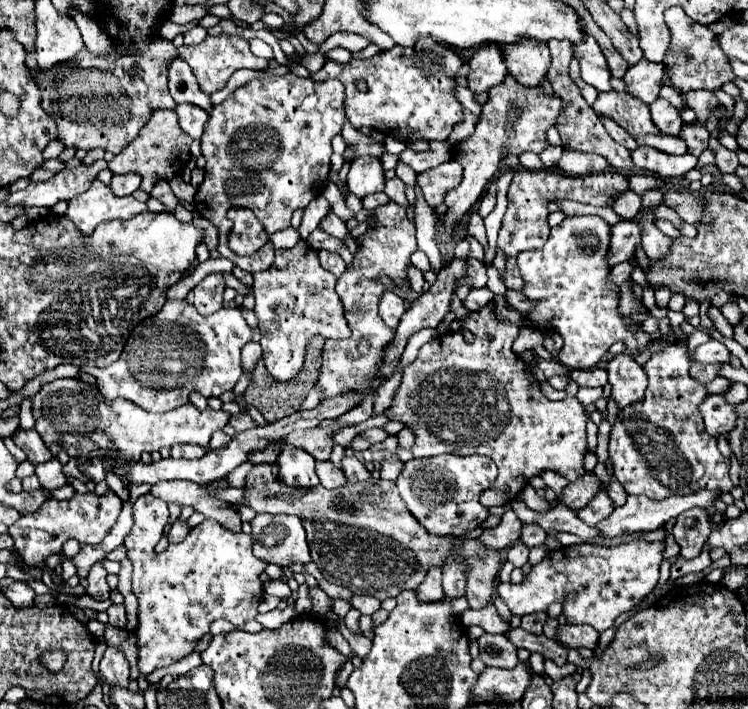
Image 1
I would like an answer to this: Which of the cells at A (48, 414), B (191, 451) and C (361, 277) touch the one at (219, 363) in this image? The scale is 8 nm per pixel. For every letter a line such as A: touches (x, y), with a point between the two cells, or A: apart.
A: touches (137, 404)
B: apart
C: apart

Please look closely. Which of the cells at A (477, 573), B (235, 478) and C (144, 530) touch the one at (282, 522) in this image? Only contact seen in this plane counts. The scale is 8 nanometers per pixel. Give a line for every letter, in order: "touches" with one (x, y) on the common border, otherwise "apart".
A: touches (301, 523)
B: apart
C: touches (253, 552)

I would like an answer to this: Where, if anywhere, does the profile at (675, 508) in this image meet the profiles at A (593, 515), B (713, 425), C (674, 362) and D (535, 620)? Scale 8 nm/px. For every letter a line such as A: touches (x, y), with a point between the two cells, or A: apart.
A: touches (604, 518)
B: apart
C: touches (675, 495)
D: apart

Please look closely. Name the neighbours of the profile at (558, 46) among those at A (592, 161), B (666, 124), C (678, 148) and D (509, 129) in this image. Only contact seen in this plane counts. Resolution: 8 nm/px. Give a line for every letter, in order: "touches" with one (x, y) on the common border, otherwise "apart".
A: touches (591, 152)
B: apart
C: touches (595, 112)
D: touches (560, 109)

